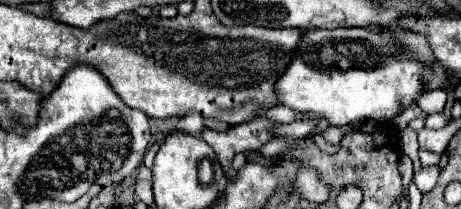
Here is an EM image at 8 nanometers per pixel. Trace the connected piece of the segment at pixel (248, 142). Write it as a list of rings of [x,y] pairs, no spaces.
[[[255,118],[251,122],[239,124],[239,126],[231,126],[227,132],[215,132],[209,128],[203,128],[201,138],[215,150],[219,164],[223,166],[223,172],[229,180],[235,178],[235,172],[231,170],[231,162],[233,156],[239,152],[247,152],[247,150],[259,150],[265,142],[269,142],[271,136],[271,128],[275,128],[277,124],[267,122],[263,118]]]

